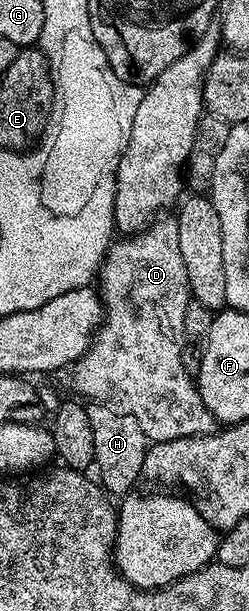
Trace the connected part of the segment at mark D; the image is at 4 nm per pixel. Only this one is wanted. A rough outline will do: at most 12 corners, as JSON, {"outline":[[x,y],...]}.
{"outline":[[176,217],[105,253],[105,316],[71,370],[150,443],[219,426],[181,362]]}

